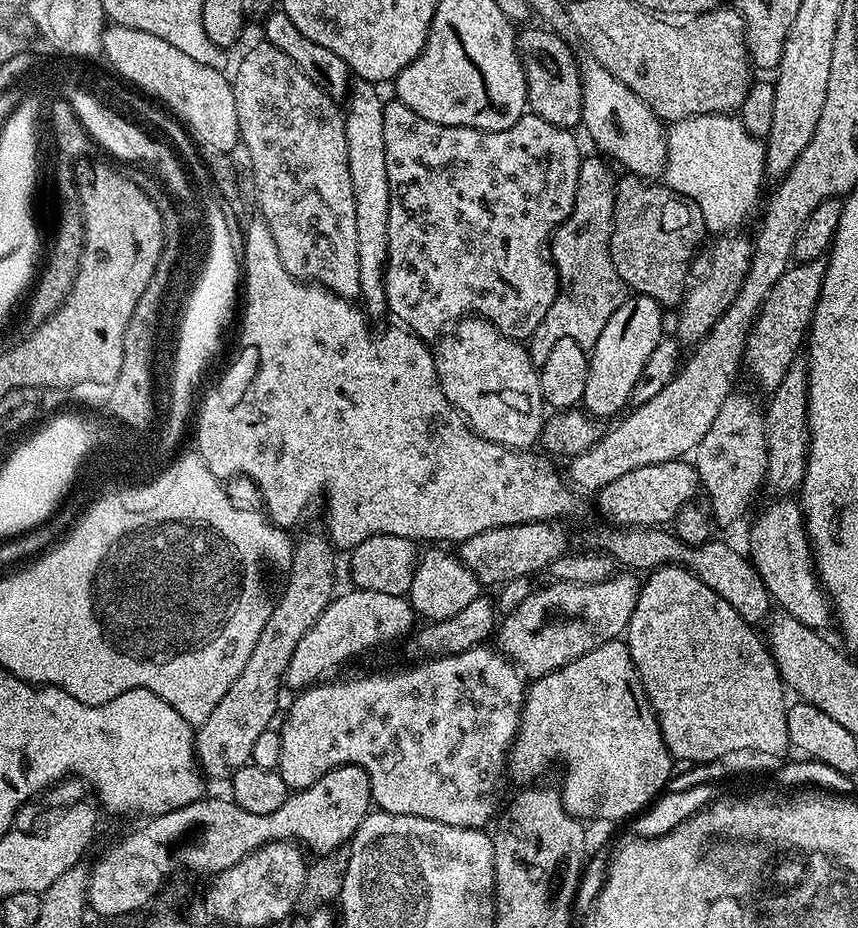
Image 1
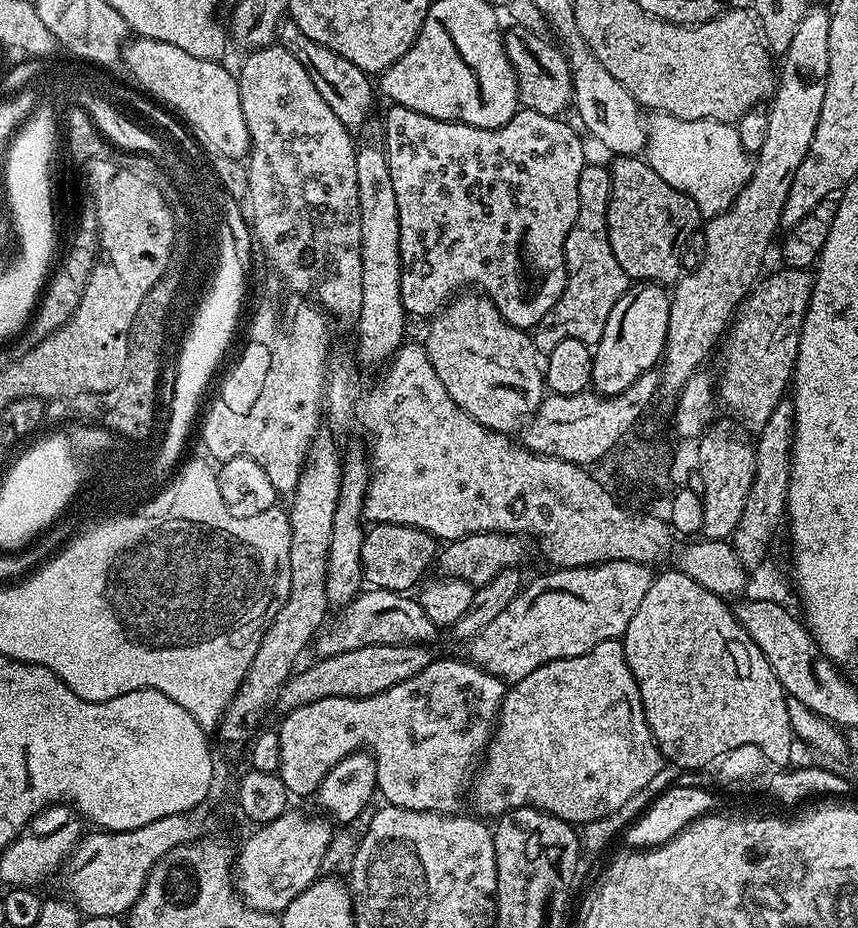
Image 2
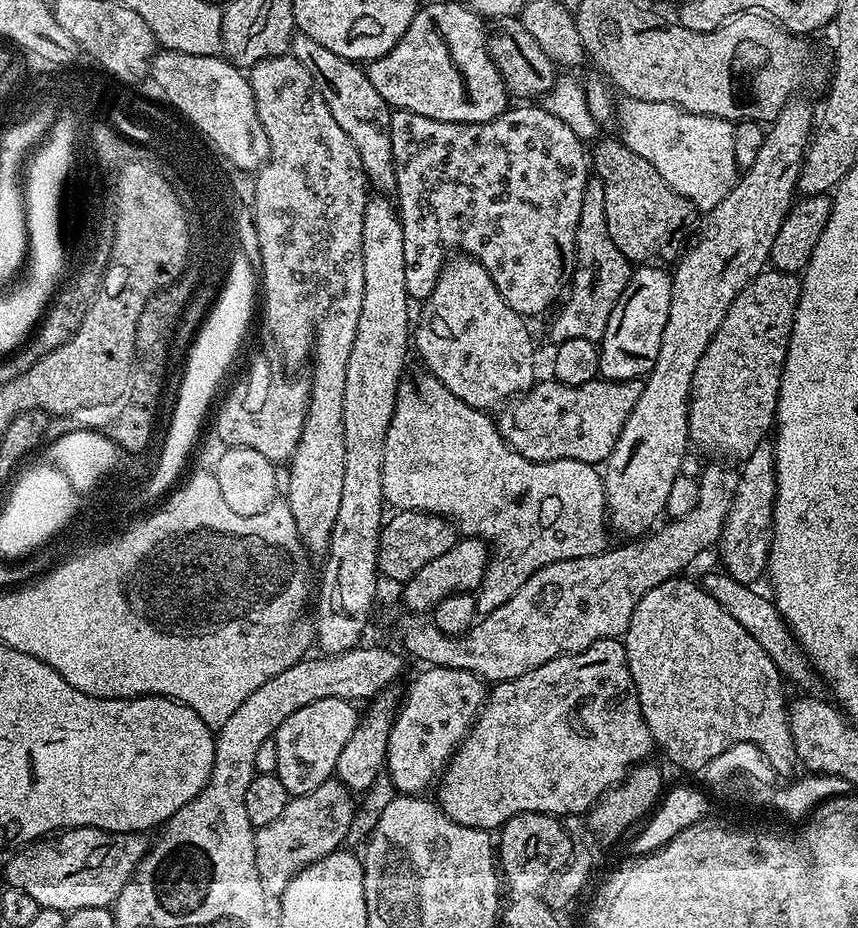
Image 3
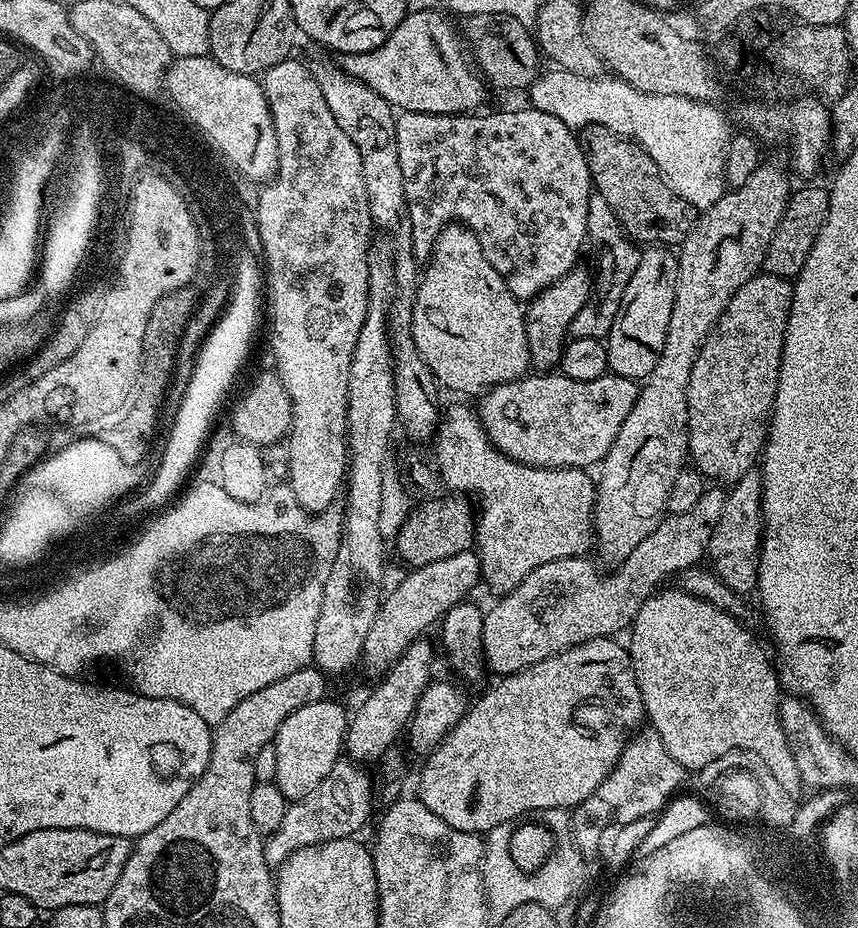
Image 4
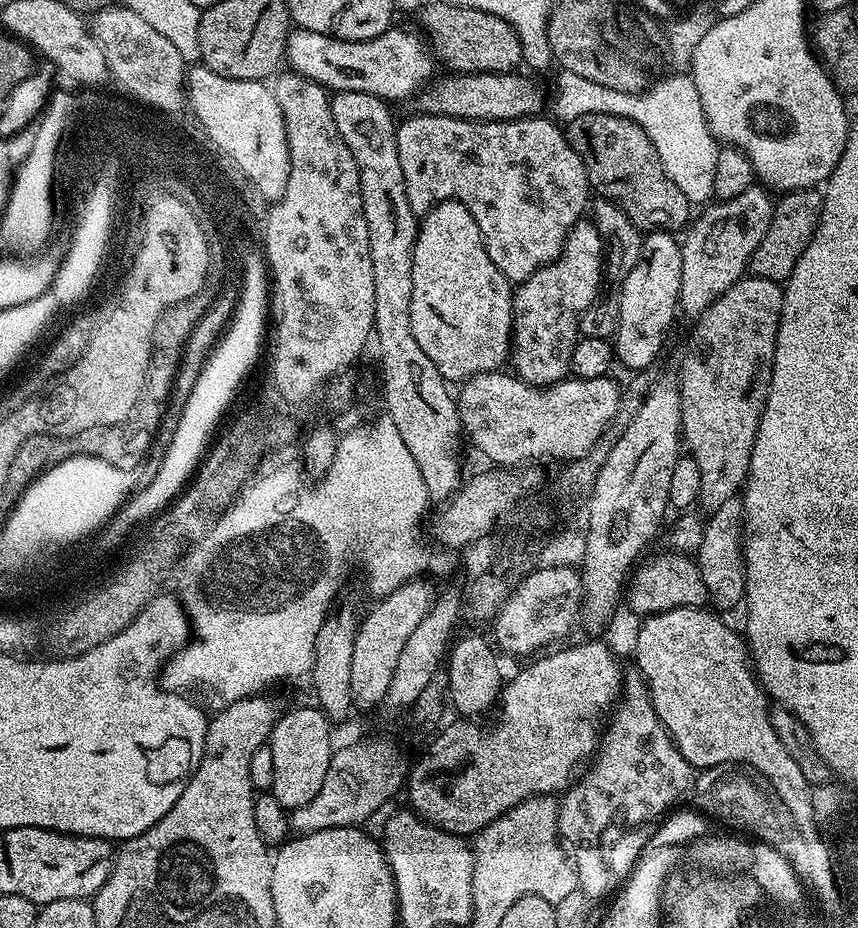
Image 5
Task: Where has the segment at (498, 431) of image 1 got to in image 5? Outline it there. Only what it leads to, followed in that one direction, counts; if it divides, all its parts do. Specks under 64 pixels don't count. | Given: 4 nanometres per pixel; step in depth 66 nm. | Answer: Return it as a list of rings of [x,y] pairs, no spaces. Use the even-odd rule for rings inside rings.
[[[457,200],[435,204],[419,221],[416,244],[412,248],[412,289],[410,290],[410,330],[434,366],[449,382],[463,382],[483,372],[503,369],[510,360],[512,347],[513,285],[490,262],[474,214]]]

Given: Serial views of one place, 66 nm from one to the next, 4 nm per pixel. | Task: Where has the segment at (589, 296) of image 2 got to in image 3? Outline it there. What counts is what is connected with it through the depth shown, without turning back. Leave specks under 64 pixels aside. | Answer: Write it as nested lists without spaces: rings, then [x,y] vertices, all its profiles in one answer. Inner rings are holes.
[[[594,174],[589,175],[586,190],[582,194],[582,214],[578,214],[576,270],[570,284],[570,295],[559,305],[560,313],[552,320],[553,341],[586,338],[599,342],[606,334],[606,322],[610,318],[612,307],[618,302],[622,290],[626,290],[633,271],[633,265],[610,238],[610,230],[606,224],[604,181]]]

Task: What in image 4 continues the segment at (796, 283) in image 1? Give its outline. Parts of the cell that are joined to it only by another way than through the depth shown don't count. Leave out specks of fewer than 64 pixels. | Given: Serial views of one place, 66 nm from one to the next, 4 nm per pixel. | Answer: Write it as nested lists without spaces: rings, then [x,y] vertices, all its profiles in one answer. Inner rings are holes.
[[[757,274],[750,278],[730,298],[726,310],[710,330],[704,345],[694,358],[694,370],[690,370],[690,382],[686,390],[688,407],[688,451],[695,467],[709,481],[720,486],[731,486],[742,474],[757,467],[768,438],[768,426],[778,386],[780,359],[784,335],[790,314],[793,281],[783,276]]]

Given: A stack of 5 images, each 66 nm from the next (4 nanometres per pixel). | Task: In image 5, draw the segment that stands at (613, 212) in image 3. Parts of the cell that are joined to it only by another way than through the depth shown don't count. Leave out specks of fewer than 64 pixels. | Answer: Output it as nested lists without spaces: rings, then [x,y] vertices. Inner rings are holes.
[[[582,114],[582,118],[567,121],[566,135],[574,154],[578,154],[582,166],[586,166],[589,189],[597,197],[617,204],[637,228],[677,230],[689,223],[688,200],[682,190],[670,182],[658,158],[658,150],[654,150],[654,142],[646,138],[642,126],[614,114]]]

